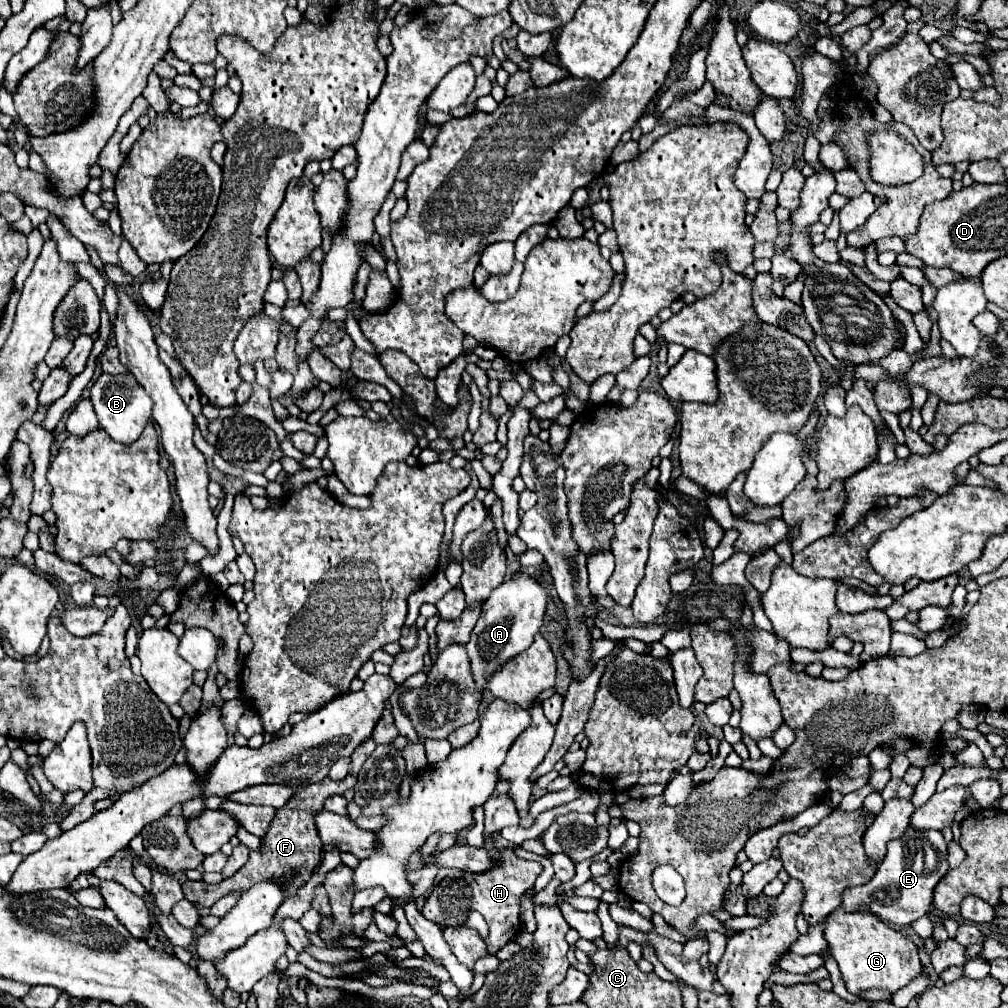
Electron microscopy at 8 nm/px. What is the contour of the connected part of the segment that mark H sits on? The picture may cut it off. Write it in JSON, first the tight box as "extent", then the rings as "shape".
{"extent":[423,848,543,954],"shape":[[[505,848],[495,858],[495,866],[487,872],[481,872],[481,874],[469,874],[463,870],[447,872],[447,876],[435,886],[435,890],[427,898],[423,906],[423,916],[441,928],[447,928],[447,926],[459,926],[461,922],[465,922],[471,910],[481,912],[489,926],[489,936],[485,940],[487,950],[491,954],[497,954],[501,946],[511,942],[521,932],[521,922],[519,922],[521,896],[533,886],[541,870],[543,866],[539,862],[519,860],[513,850]]]}

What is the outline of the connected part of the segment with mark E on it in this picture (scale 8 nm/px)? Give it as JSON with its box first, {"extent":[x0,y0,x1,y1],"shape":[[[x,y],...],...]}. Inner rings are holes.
{"extent":[841,828,949,926],"shape":[[[909,828],[887,848],[887,856],[867,884],[843,890],[841,908],[845,908],[847,912],[867,908],[875,916],[891,924],[909,926],[933,908],[933,890],[949,870],[947,844],[943,842],[941,832],[919,832],[915,828]]]}

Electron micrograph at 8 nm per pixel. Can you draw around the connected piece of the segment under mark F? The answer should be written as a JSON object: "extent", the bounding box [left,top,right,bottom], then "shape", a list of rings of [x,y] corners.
{"extent":[183,738,375,906],"shape":[[[369,738],[367,744],[361,744],[353,754],[351,754],[351,768],[349,768],[349,774],[345,780],[339,780],[339,782],[333,782],[331,778],[325,778],[321,782],[315,782],[315,784],[307,784],[305,788],[299,788],[295,792],[295,796],[283,806],[277,810],[277,816],[275,820],[271,822],[269,826],[269,832],[267,836],[263,838],[263,848],[259,848],[259,852],[251,850],[249,854],[249,860],[247,864],[237,870],[231,878],[225,878],[223,882],[219,884],[207,884],[203,880],[199,882],[193,882],[193,880],[187,880],[183,884],[183,894],[187,900],[191,900],[193,904],[201,904],[201,906],[211,906],[215,904],[221,896],[225,896],[227,892],[231,890],[239,890],[239,892],[245,892],[245,888],[251,888],[251,884],[255,882],[261,882],[261,880],[271,880],[271,876],[279,876],[279,872],[287,872],[287,868],[299,868],[299,886],[305,884],[309,878],[311,878],[311,872],[313,868],[319,864],[321,856],[321,838],[317,834],[317,826],[315,826],[315,816],[319,812],[323,812],[323,802],[327,796],[333,796],[333,794],[343,794],[347,788],[353,788],[355,782],[357,782],[357,772],[363,768],[363,762],[373,754],[375,750],[375,742]]]}

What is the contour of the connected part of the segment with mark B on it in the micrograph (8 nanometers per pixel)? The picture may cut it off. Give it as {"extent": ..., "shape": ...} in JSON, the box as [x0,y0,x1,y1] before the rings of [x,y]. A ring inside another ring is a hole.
{"extent":[89,374,153,444],"shape":[[[101,374],[89,390],[89,398],[95,410],[95,416],[99,420],[99,426],[115,440],[121,444],[131,444],[135,442],[143,428],[147,426],[147,422],[151,420],[151,408],[153,408],[153,400],[147,396],[147,392],[143,392],[143,388],[137,384],[137,380],[131,374]]]}

